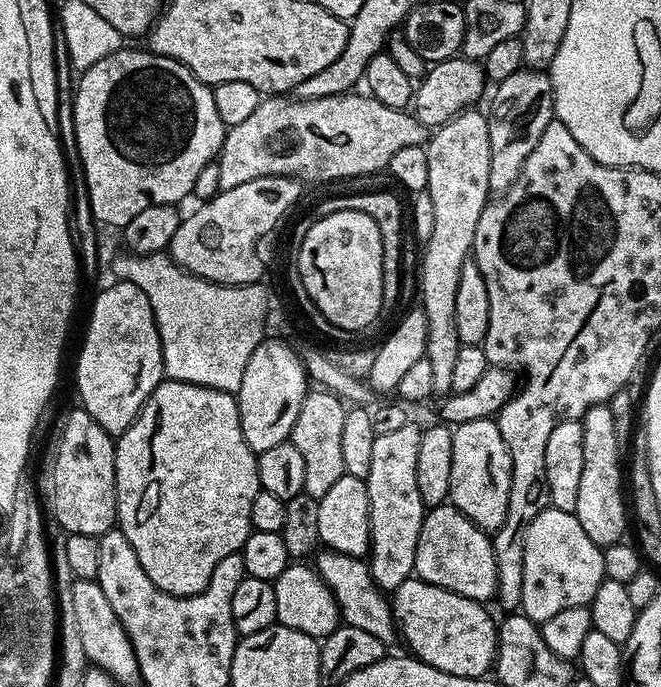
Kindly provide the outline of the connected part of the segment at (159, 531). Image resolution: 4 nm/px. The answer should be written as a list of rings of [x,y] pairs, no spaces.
[[[167,378],[161,380],[160,385],[153,390],[140,413],[136,415],[136,421],[116,440],[116,519],[119,532],[124,535],[126,542],[130,542],[130,546],[134,546],[134,554],[138,554],[142,570],[150,574],[150,582],[154,582],[154,586],[175,596],[198,594],[206,590],[214,574],[214,566],[218,566],[218,562],[222,562],[226,554],[234,554],[243,549],[246,538],[254,531],[250,522],[250,506],[254,503],[254,494],[262,490],[256,457],[257,453],[250,450],[246,438],[242,438],[242,422],[233,393]]]

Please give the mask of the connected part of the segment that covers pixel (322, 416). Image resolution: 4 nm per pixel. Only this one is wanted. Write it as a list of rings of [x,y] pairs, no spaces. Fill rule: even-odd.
[[[312,390],[302,402],[302,410],[298,410],[298,422],[294,422],[290,442],[294,446],[298,446],[298,451],[302,453],[302,463],[306,466],[306,482],[303,493],[312,496],[317,501],[321,500],[334,487],[334,482],[338,482],[338,478],[346,475],[342,466],[342,422],[345,411],[345,401],[341,400],[339,396],[335,396],[332,392]]]

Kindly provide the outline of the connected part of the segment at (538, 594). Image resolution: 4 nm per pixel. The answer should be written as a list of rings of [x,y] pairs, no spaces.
[[[549,506],[526,526],[520,599],[523,615],[542,622],[554,618],[561,610],[570,610],[570,606],[591,605],[594,594],[598,594],[598,586],[605,579],[604,553],[590,542],[575,512]]]

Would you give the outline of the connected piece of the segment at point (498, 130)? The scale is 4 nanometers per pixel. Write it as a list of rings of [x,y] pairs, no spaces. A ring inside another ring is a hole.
[[[522,67],[510,78],[495,85],[492,112],[487,113],[490,130],[490,189],[502,194],[518,178],[528,155],[538,146],[538,138],[554,118],[552,78],[547,71]]]

